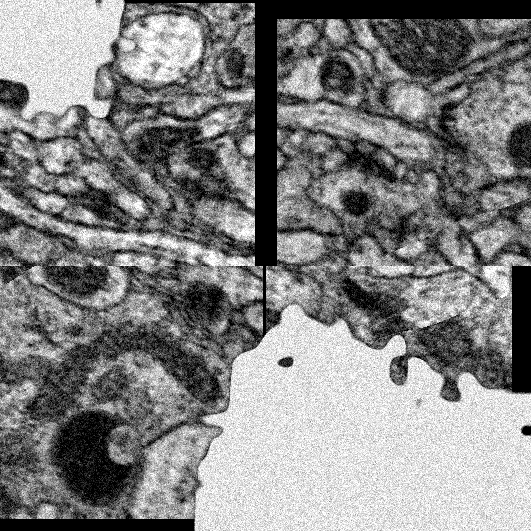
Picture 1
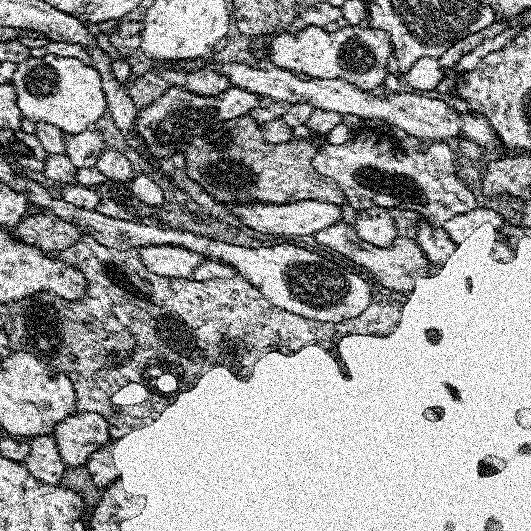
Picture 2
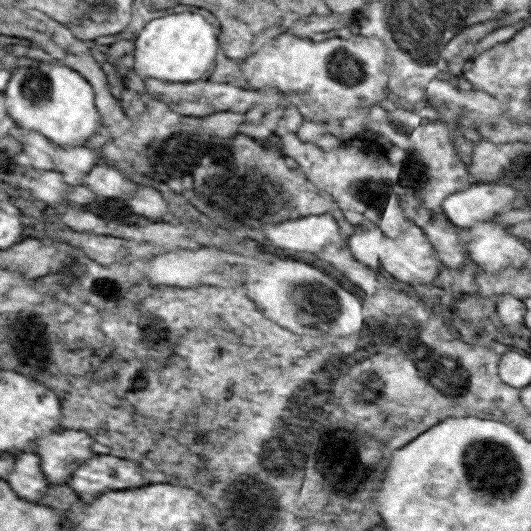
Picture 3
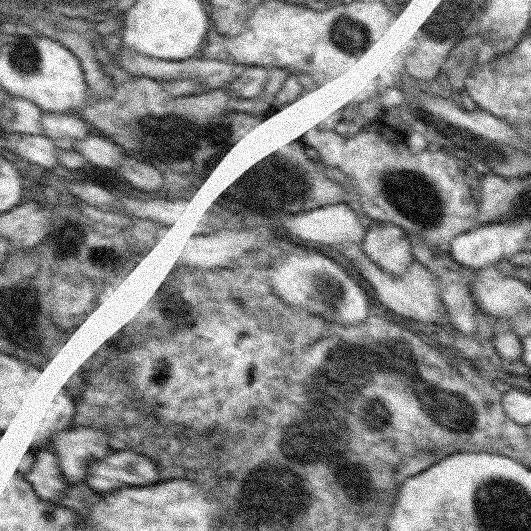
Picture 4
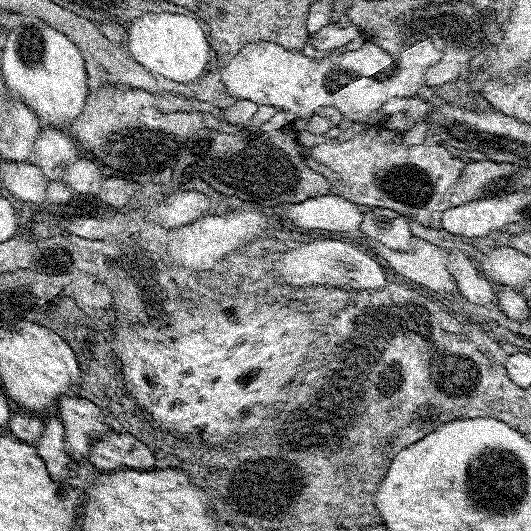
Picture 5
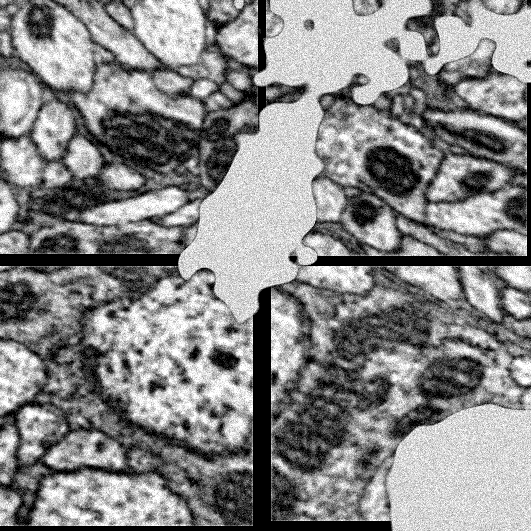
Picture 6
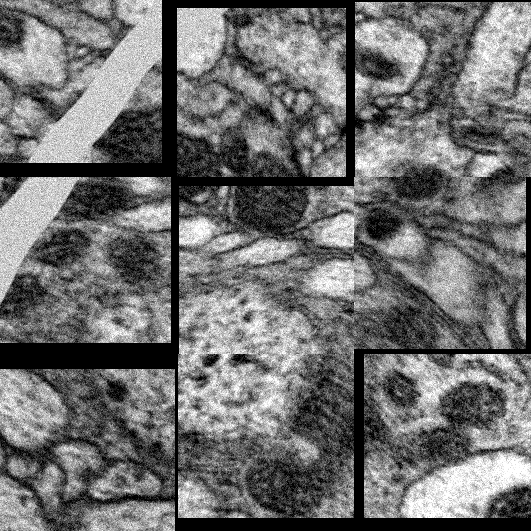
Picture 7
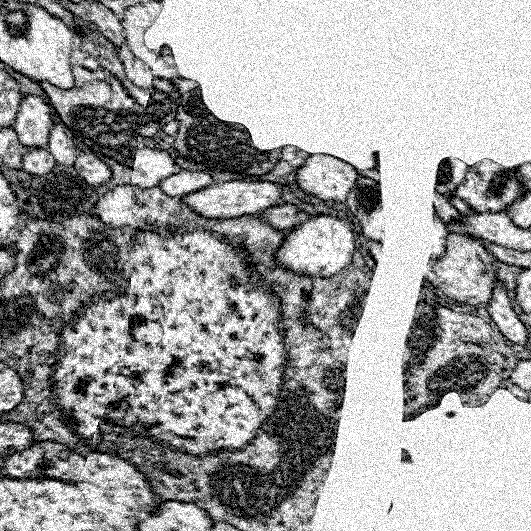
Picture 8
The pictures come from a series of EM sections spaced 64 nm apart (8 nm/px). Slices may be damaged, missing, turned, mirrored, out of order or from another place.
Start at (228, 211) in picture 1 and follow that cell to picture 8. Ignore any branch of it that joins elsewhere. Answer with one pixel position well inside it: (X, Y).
(327, 175)

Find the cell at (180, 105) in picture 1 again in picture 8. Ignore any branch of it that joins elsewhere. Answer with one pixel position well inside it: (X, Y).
(137, 73)

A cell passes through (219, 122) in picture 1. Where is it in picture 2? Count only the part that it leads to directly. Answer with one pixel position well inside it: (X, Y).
(173, 121)

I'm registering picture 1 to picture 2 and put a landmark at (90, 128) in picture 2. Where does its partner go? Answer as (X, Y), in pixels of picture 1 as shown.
(60, 135)

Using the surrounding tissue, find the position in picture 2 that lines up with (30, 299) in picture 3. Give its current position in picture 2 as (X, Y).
(37, 276)

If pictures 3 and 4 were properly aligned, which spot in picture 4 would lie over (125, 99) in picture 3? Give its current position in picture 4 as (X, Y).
(116, 76)

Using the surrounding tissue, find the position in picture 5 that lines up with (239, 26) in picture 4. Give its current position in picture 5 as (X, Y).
(238, 62)

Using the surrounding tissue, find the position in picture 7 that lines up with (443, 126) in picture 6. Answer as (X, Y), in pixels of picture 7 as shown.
(473, 129)

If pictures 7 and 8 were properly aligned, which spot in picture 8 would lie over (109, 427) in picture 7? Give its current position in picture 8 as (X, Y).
(56, 414)

